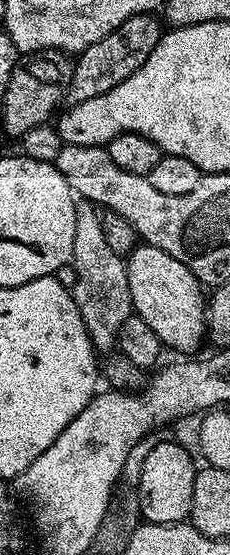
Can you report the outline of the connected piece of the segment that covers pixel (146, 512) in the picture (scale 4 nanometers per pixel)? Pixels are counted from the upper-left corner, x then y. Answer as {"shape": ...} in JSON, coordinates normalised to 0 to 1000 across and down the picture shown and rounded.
{"shape":[[[665,798],[639,831],[622,831],[622,852],[587,874],[609,933],[639,942],[800,942],[830,924],[830,888],[848,888],[848,859],[865,847],[839,836],[822,813],[770,798]]]}

